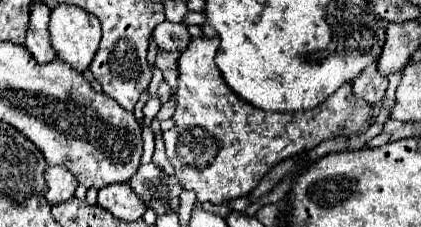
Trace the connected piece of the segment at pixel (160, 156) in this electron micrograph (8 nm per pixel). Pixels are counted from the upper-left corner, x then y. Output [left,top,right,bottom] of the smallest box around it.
[152,136,174,175]

